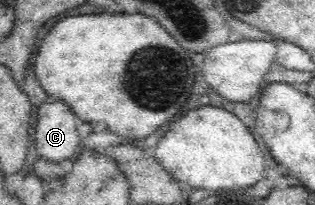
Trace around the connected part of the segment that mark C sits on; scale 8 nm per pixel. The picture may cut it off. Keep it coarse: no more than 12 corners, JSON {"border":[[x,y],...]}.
{"border":[[38,107],[34,145],[41,158],[72,161],[81,151],[73,110]]}

